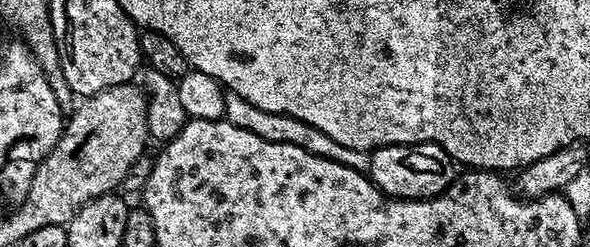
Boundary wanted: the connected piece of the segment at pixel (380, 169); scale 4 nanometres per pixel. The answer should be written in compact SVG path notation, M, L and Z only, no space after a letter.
M395 143L371 152L366 170L376 188L394 199L433 199L452 184L458 174L457 164L433 143Z

